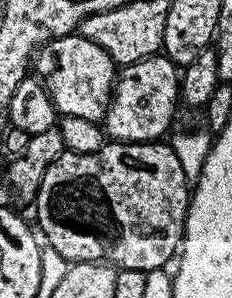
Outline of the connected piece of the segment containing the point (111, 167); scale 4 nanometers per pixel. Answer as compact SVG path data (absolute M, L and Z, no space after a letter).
M106 141L103 146L98 149L95 153L75 153L74 151L64 150L61 153L61 156L57 158L56 161L52 163L52 165L47 169L47 173L43 173L43 181L39 185L39 189L37 190L37 198L35 200L35 206L37 206L37 223L36 226L39 228L41 226L40 234L43 236L44 242L50 243L55 249L55 253L59 253L62 255L64 259L68 259L70 264L74 263L108 263L118 269L139 269L140 271L154 271L155 269L159 269L160 267L165 267L168 264L168 259L172 260L174 256L178 254L182 238L185 233L185 218L187 217L187 213L189 212L189 201L191 198L191 182L184 175L182 162L179 161L179 158L175 155L175 150L170 147L170 144L165 141L154 141L152 143L119 143L116 141Z

